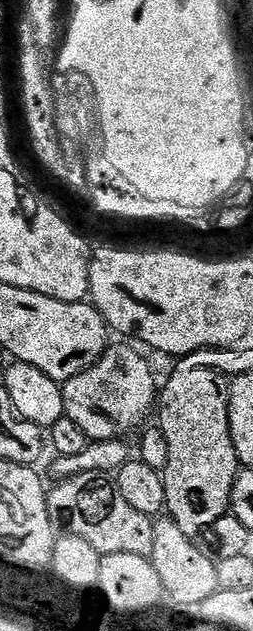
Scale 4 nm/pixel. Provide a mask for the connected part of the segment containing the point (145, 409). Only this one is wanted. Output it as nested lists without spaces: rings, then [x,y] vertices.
[[[108,346],[92,367],[85,368],[79,375],[64,382],[62,388],[64,416],[69,421],[73,421],[73,425],[77,425],[77,429],[81,429],[81,433],[85,433],[88,440],[96,443],[110,439],[123,439],[130,431],[138,432],[148,422],[147,414],[150,411],[152,414],[157,403],[157,383],[155,387],[151,367],[131,347]]]

